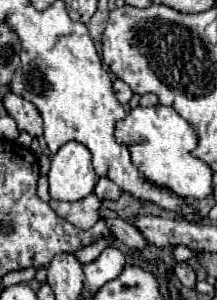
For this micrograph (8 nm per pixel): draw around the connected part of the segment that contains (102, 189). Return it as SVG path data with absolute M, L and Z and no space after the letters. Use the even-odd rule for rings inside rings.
M100 178L96 188L94 188L94 194L100 198L100 200L118 200L122 190L112 182L112 180L106 180L106 178Z

